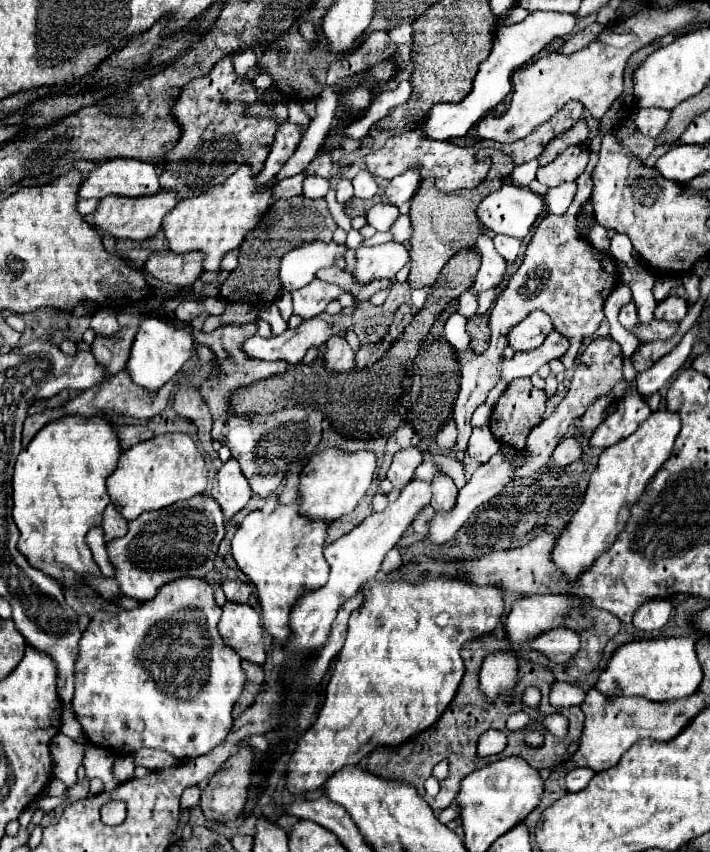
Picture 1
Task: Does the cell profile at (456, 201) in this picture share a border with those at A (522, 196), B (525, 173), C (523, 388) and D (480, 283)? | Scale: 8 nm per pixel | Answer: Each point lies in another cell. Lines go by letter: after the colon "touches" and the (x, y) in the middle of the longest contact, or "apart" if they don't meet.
A: touches (477, 205)
B: touches (510, 172)
C: apart
D: touches (479, 233)

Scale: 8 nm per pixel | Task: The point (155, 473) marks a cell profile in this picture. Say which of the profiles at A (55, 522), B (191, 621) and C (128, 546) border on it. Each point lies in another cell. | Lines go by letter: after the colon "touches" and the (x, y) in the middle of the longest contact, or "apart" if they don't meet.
A: touches (109, 475)
B: apart
C: touches (166, 506)

